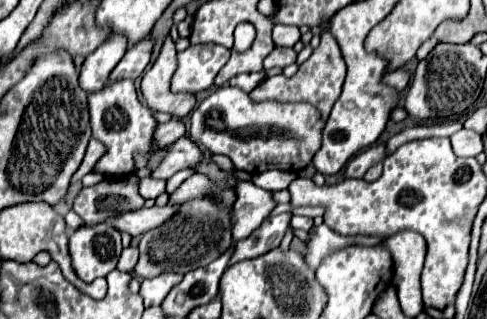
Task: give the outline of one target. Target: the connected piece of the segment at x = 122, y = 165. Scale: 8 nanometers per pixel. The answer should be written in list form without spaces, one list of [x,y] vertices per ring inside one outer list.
[[[118,81],[118,83],[106,85],[102,91],[88,97],[88,107],[90,107],[92,137],[106,147],[104,157],[100,157],[92,173],[102,175],[104,179],[120,179],[122,173],[125,173],[125,177],[129,176],[136,171],[134,153],[142,153],[144,157],[148,157],[148,167],[153,172],[163,157],[168,155],[170,147],[156,147],[154,143],[158,121],[154,119],[154,113],[138,101],[132,81]]]

